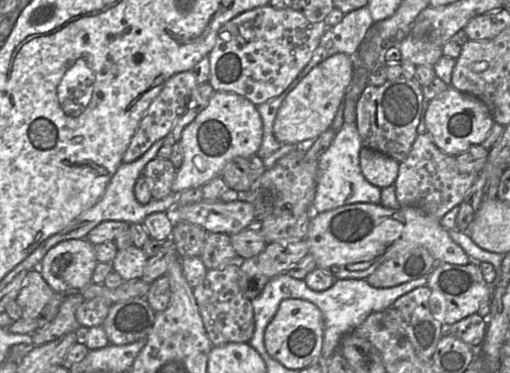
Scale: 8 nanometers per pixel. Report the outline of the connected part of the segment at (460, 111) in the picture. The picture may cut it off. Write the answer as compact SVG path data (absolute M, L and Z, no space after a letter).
M451 86L430 100L425 112L426 132L441 151L452 156L465 152L472 145L480 145L488 136L493 124L492 116L481 100Z

